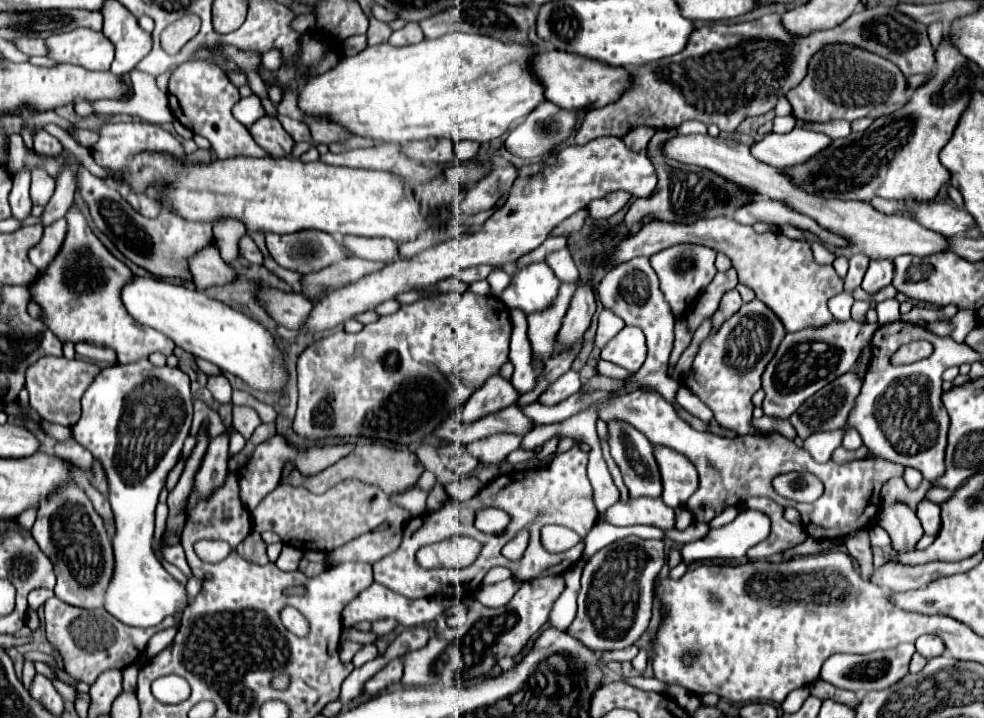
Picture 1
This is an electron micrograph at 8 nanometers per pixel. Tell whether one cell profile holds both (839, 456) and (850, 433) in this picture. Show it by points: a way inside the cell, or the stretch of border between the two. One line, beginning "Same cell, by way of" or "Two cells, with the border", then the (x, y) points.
Two cells, with the border (841, 445), (844, 448), (847, 448), (848, 450), (857, 450), (861, 445), (863, 445)

